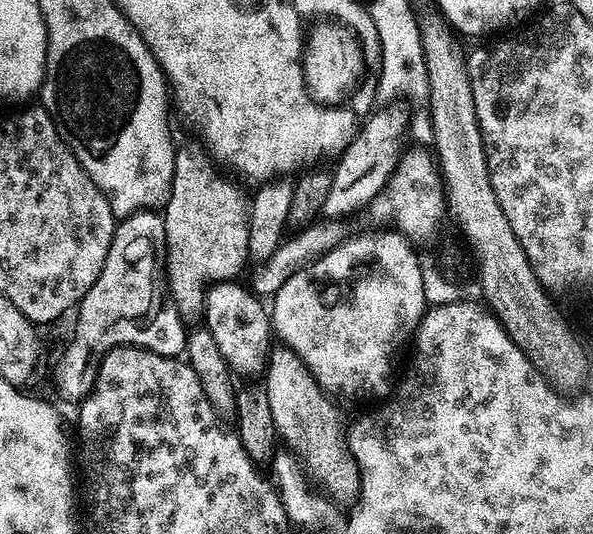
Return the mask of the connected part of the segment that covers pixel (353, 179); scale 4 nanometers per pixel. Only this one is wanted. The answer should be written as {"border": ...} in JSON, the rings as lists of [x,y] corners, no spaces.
{"border":[[[373,122],[369,127],[358,129],[354,139],[341,151],[336,159],[337,167],[332,167],[331,192],[327,192],[324,217],[329,220],[345,220],[348,214],[361,210],[377,193],[389,185],[389,178],[401,159],[401,126],[397,122]]]}

